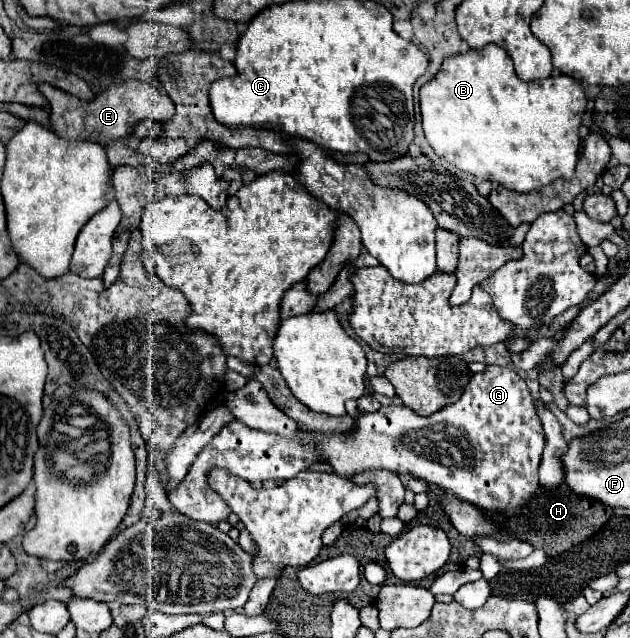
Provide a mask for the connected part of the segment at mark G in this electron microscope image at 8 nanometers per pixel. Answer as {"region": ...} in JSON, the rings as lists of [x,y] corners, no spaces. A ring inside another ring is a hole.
{"region":[[[488,365],[482,373],[474,373],[472,381],[464,395],[428,417],[416,415],[408,407],[380,407],[376,413],[358,413],[356,405],[350,403],[350,415],[354,419],[354,427],[348,433],[316,433],[308,429],[298,429],[296,437],[284,439],[276,433],[256,431],[240,421],[228,423],[196,457],[192,467],[188,469],[180,487],[172,489],[168,495],[170,503],[190,519],[196,521],[226,521],[230,515],[230,507],[222,503],[220,493],[208,485],[208,473],[214,467],[232,471],[232,475],[250,481],[264,481],[264,479],[292,479],[296,473],[306,471],[314,463],[328,463],[336,475],[344,479],[352,479],[358,473],[372,471],[372,469],[386,469],[398,475],[408,475],[414,479],[422,479],[426,483],[440,485],[444,491],[458,495],[460,499],[480,505],[484,509],[498,509],[504,513],[518,513],[536,493],[538,487],[538,465],[542,453],[542,425],[536,417],[536,407],[532,403],[532,395],[524,383],[524,379],[506,367]]]}

